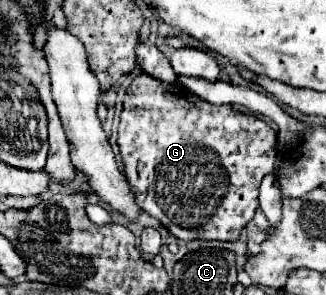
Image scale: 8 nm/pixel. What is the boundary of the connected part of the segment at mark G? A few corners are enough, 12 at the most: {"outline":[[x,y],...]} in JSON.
{"outline":[[139,74],[117,144],[183,242],[237,240],[273,172],[261,118]]}

